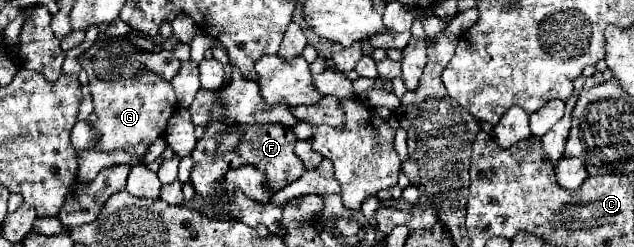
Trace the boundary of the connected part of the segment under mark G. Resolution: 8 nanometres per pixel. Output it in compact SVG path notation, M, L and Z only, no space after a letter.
M82 60L82 68L90 78L90 92L94 98L94 112L90 114L92 128L100 130L100 142L94 150L112 152L126 146L134 146L138 142L156 142L164 136L168 118L176 110L176 94L170 82L152 76L152 72L144 72L144 76L134 76L132 80L118 80L116 84L104 84L104 80L96 80L92 76L92 68L88 68L88 60Z

